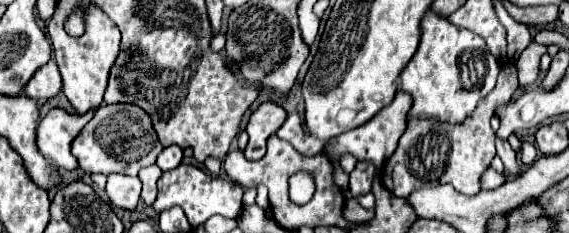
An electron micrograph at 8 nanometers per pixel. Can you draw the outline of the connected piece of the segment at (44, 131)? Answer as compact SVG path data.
M51 110L47 116L41 118L37 128L37 146L43 156L51 158L59 168L75 170L79 162L71 154L71 140L83 130L83 126L93 118L93 112L81 114L67 114L65 110Z

